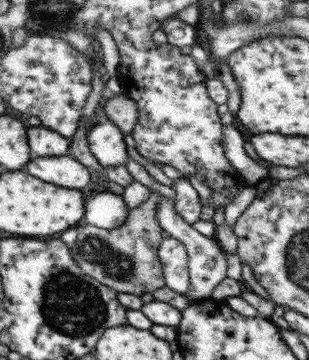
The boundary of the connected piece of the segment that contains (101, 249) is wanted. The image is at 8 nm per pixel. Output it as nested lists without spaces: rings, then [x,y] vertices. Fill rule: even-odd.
[[[156,191],[150,192],[144,203],[128,211],[126,220],[119,228],[104,230],[81,225],[77,228],[75,241],[68,245],[75,263],[86,276],[115,289],[118,294],[151,294],[164,286],[161,264],[157,257],[157,248],[163,239],[160,235],[162,229],[155,217],[155,206],[160,195]]]

